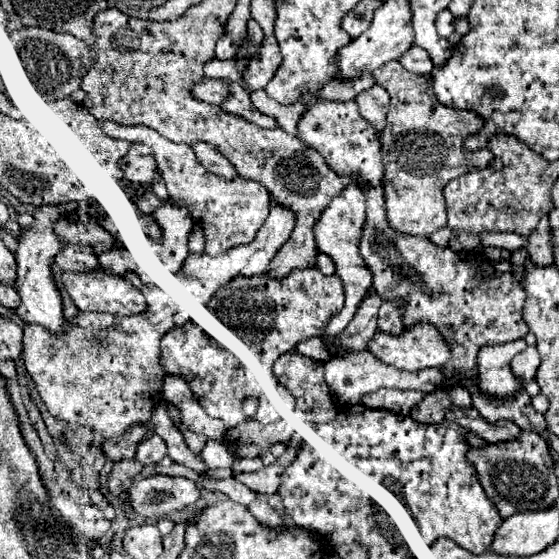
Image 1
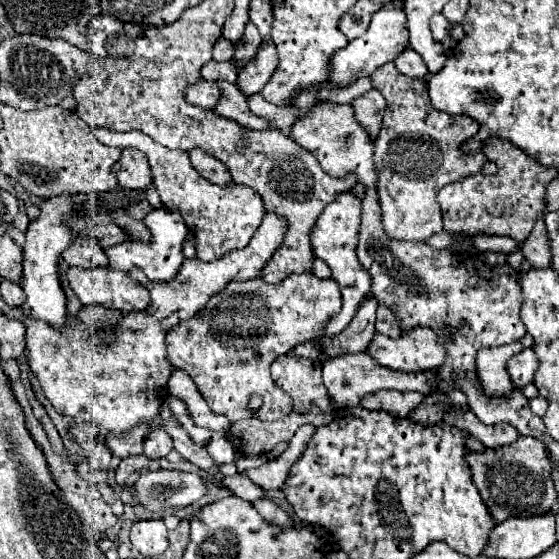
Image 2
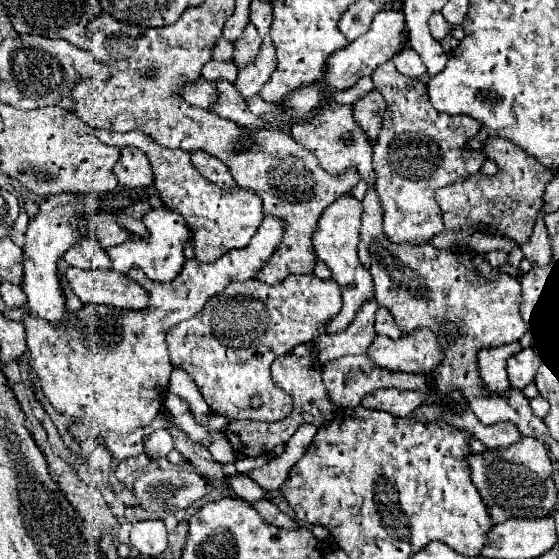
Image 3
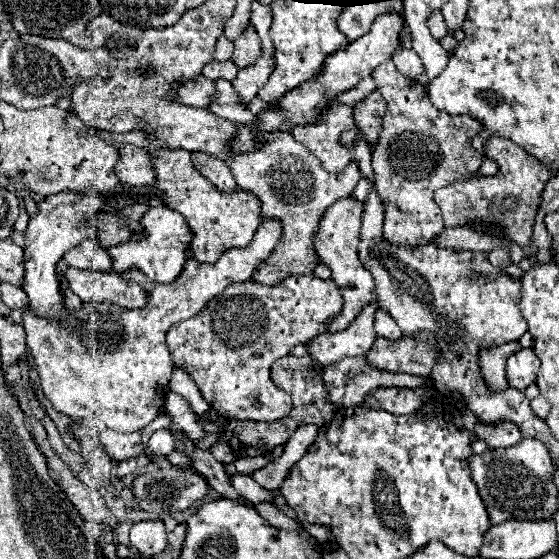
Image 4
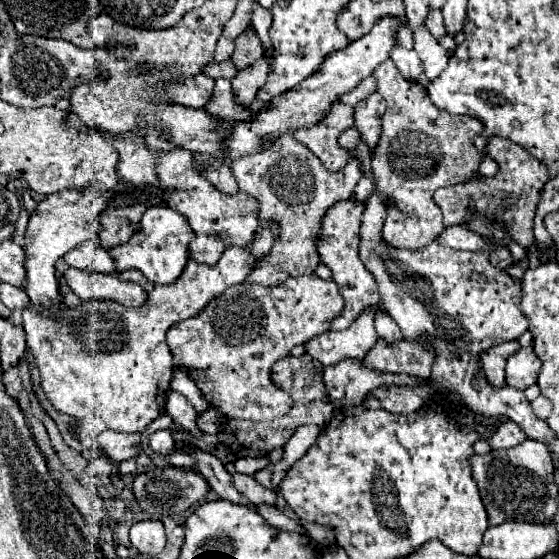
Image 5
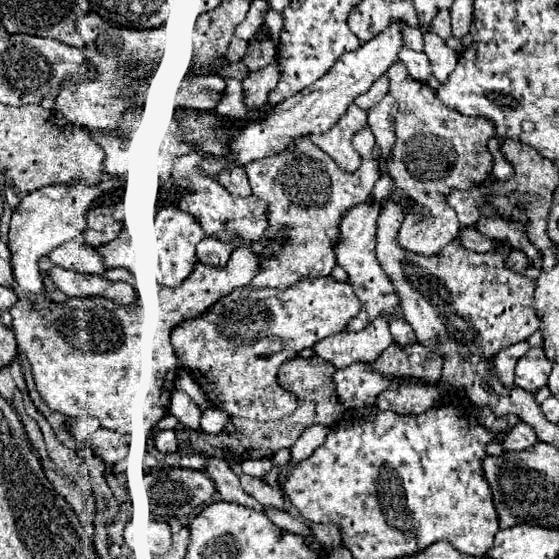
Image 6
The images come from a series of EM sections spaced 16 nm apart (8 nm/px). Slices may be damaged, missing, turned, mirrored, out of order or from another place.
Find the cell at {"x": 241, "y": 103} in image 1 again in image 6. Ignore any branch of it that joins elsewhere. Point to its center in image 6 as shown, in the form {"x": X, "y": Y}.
{"x": 231, "y": 106}

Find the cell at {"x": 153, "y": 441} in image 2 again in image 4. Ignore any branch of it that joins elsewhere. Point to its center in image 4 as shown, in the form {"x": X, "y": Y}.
{"x": 162, "y": 443}

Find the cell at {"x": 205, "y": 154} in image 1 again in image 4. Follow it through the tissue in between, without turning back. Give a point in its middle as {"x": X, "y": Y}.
{"x": 219, "y": 173}

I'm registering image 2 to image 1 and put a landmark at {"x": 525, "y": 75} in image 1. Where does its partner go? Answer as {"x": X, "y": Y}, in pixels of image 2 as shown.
{"x": 519, "y": 80}

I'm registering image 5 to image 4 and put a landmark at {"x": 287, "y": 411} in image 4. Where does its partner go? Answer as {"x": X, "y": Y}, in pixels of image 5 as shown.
{"x": 287, "y": 411}

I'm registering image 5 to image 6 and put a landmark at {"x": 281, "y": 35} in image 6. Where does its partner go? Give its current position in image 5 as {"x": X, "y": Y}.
{"x": 269, "y": 33}

